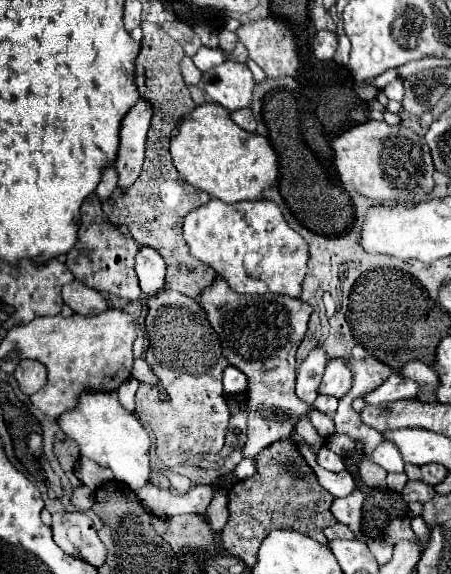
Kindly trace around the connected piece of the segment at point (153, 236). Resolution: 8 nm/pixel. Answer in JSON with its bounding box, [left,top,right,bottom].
[103,22,217,300]

